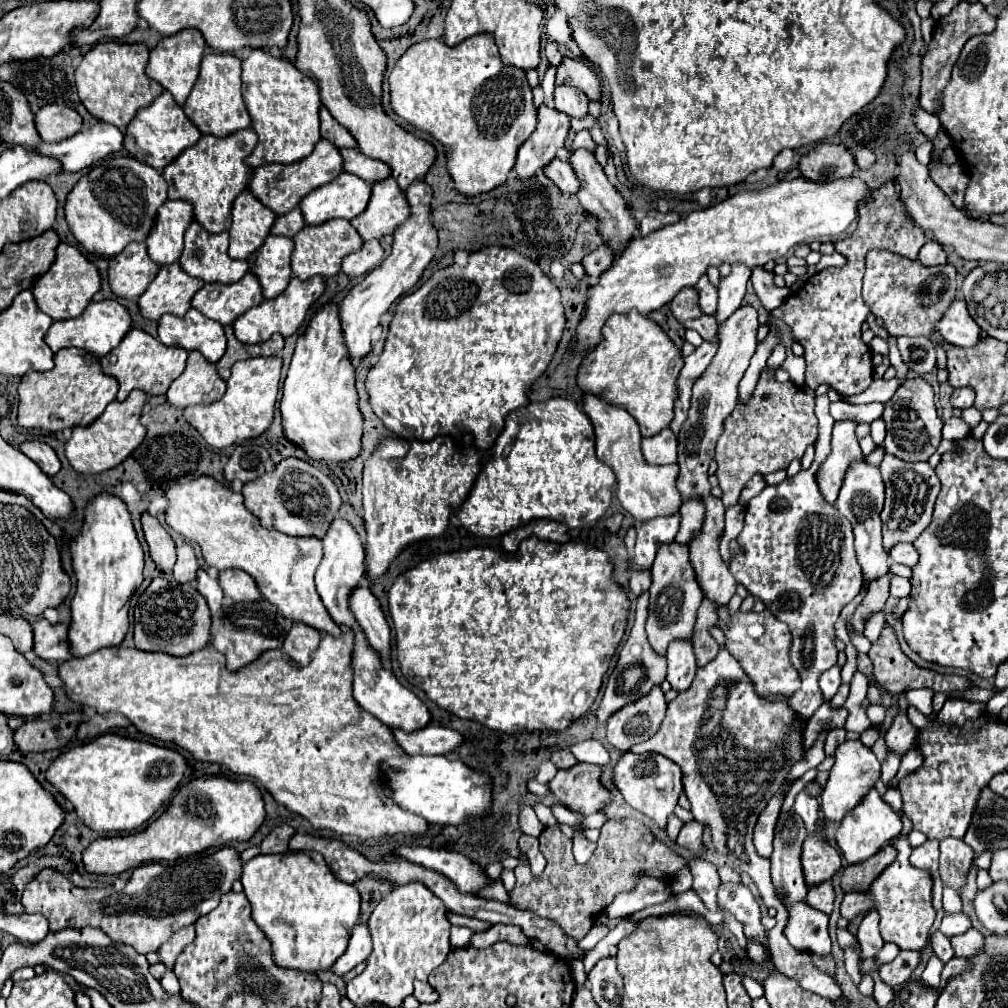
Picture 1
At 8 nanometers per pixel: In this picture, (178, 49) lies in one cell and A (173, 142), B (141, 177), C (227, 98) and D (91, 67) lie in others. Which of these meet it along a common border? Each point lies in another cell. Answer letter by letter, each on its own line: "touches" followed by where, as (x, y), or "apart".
A: touches (173, 98)
B: apart
C: touches (196, 80)
D: touches (150, 77)

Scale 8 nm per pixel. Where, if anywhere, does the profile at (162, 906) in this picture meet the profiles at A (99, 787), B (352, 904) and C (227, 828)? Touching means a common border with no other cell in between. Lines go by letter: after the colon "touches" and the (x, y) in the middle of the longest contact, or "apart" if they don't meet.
A: apart
B: touches (240, 871)
C: touches (182, 857)

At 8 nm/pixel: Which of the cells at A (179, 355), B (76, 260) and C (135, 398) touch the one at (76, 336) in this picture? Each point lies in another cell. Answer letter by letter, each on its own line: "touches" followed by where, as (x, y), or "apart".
A: touches (119, 343)
B: touches (74, 317)
C: apart

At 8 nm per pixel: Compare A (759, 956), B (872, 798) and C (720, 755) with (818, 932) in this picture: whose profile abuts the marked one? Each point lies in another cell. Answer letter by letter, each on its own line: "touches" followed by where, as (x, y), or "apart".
A: apart
B: apart
C: touches (783, 932)

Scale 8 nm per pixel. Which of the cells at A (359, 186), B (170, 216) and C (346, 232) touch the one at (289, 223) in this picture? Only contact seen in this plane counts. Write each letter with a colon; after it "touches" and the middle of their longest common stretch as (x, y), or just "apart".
A: touches (302, 214)
B: apart
C: touches (298, 231)

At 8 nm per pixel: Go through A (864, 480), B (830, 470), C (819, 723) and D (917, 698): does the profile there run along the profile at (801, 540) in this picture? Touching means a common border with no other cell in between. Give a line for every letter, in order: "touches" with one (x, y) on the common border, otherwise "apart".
A: touches (853, 539)
B: touches (822, 464)
C: touches (814, 711)
D: apart

